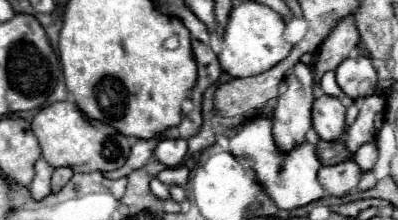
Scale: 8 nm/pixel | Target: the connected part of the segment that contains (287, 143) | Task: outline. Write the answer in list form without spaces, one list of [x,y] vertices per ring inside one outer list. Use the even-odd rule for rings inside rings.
[[[297,63],[285,77],[287,91],[277,97],[273,113],[273,135],[283,151],[293,149],[305,141],[311,129],[311,107],[313,107],[313,73],[305,63]]]

